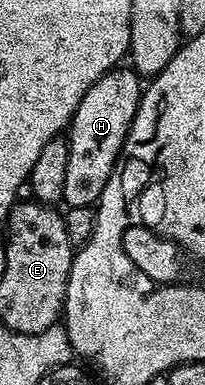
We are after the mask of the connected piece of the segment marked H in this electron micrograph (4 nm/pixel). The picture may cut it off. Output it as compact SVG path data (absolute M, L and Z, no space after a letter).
M121 65L107 71L78 101L78 109L66 128L70 161L66 161L64 203L68 207L92 207L100 202L102 189L110 181L110 173L120 160L120 151L128 136L130 125L138 113L142 79L131 66Z

